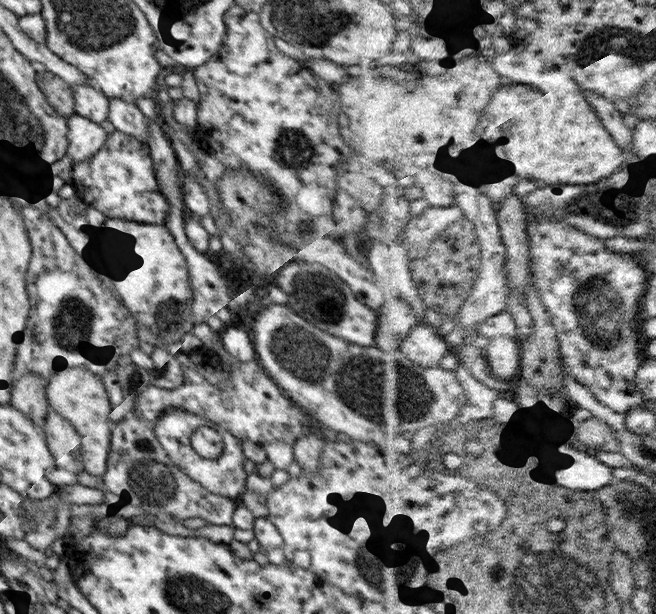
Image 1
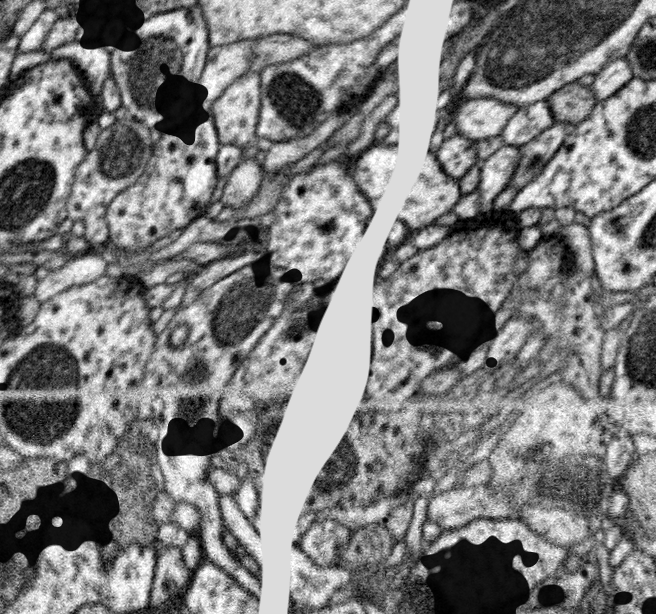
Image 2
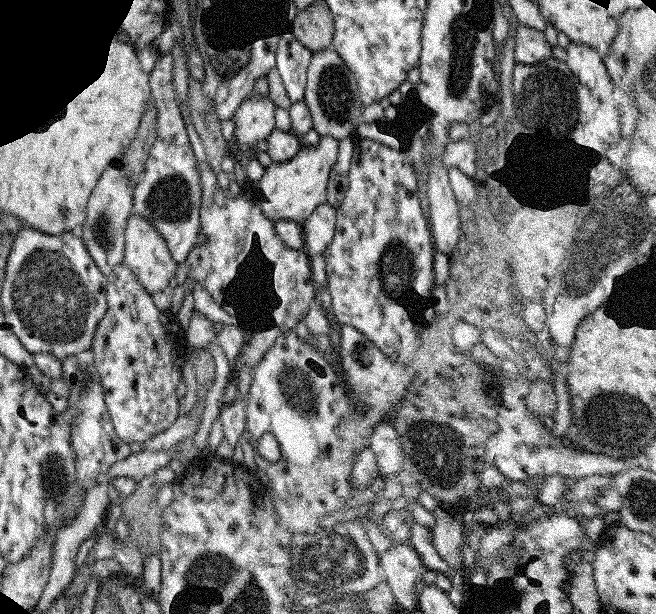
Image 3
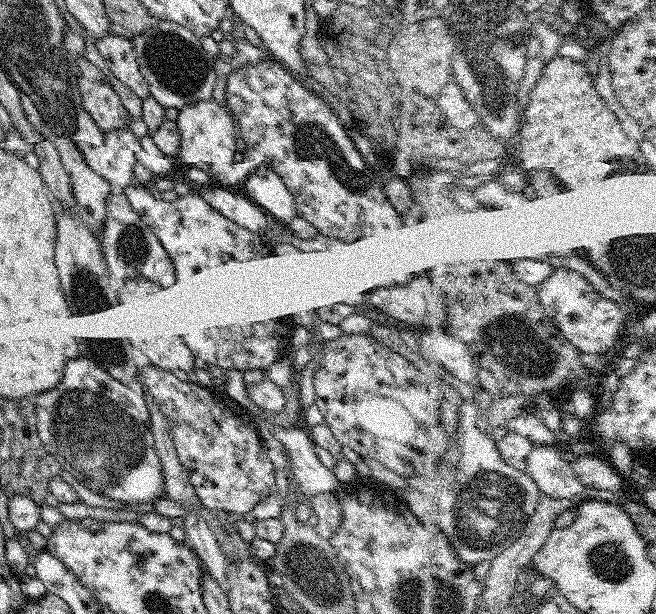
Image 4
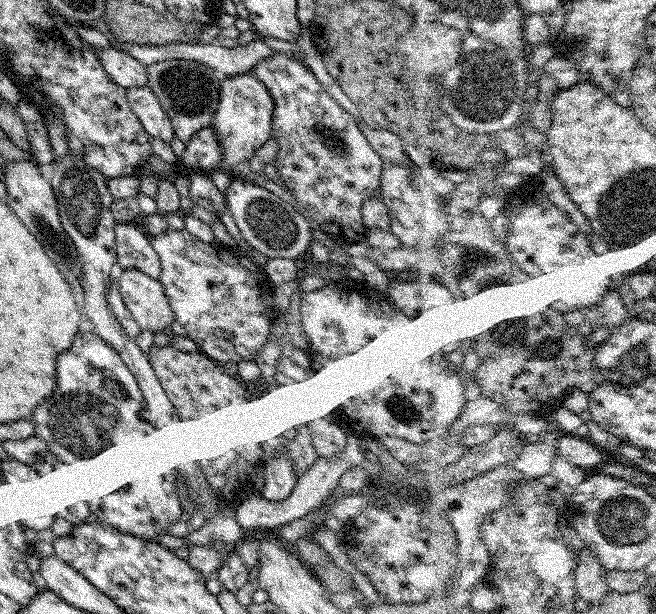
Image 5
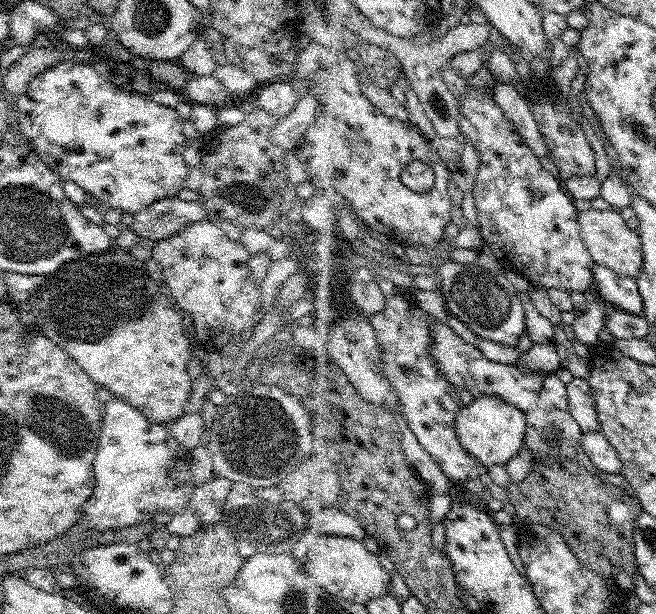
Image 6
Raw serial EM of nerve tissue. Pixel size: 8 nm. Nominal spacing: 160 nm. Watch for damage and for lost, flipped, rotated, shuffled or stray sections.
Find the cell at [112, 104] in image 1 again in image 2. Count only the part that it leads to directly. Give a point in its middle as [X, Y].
[497, 170]

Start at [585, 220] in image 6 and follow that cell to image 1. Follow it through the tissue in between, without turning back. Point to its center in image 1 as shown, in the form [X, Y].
[78, 394]

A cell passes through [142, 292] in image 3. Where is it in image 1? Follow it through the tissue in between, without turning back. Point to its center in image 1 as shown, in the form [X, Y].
[225, 477]

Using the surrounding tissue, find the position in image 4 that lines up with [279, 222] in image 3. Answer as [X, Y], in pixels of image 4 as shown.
[234, 202]

